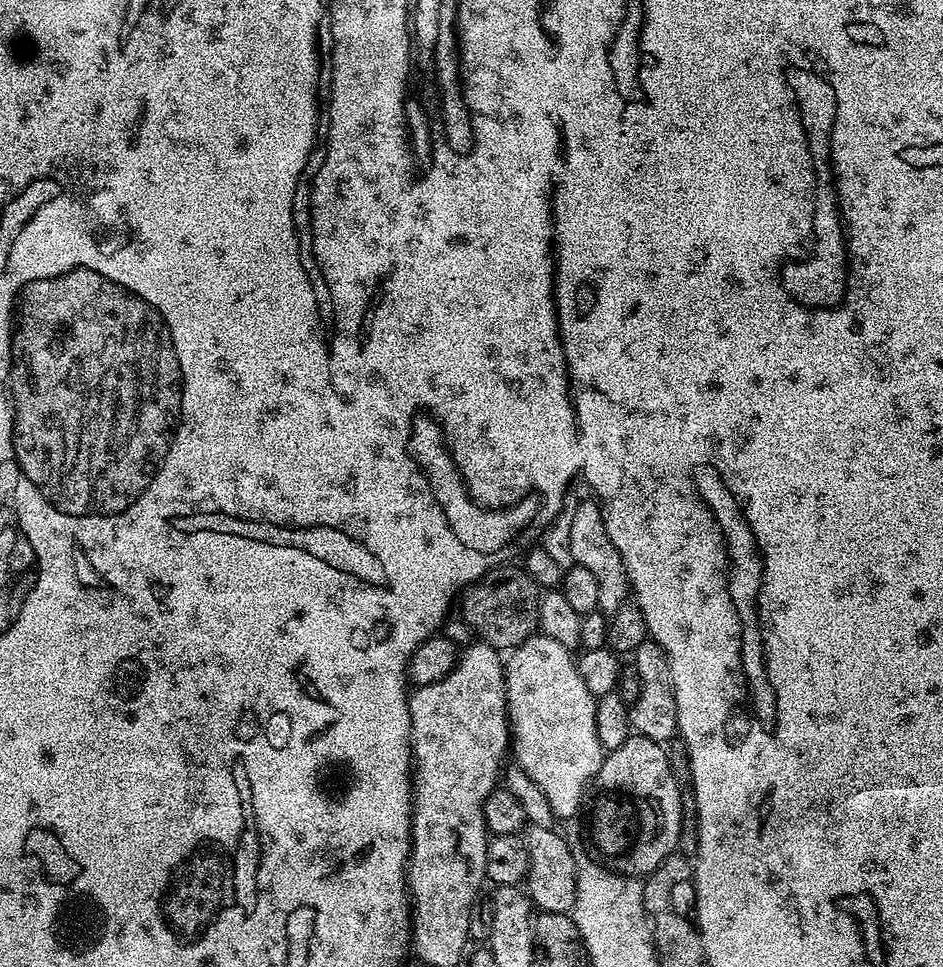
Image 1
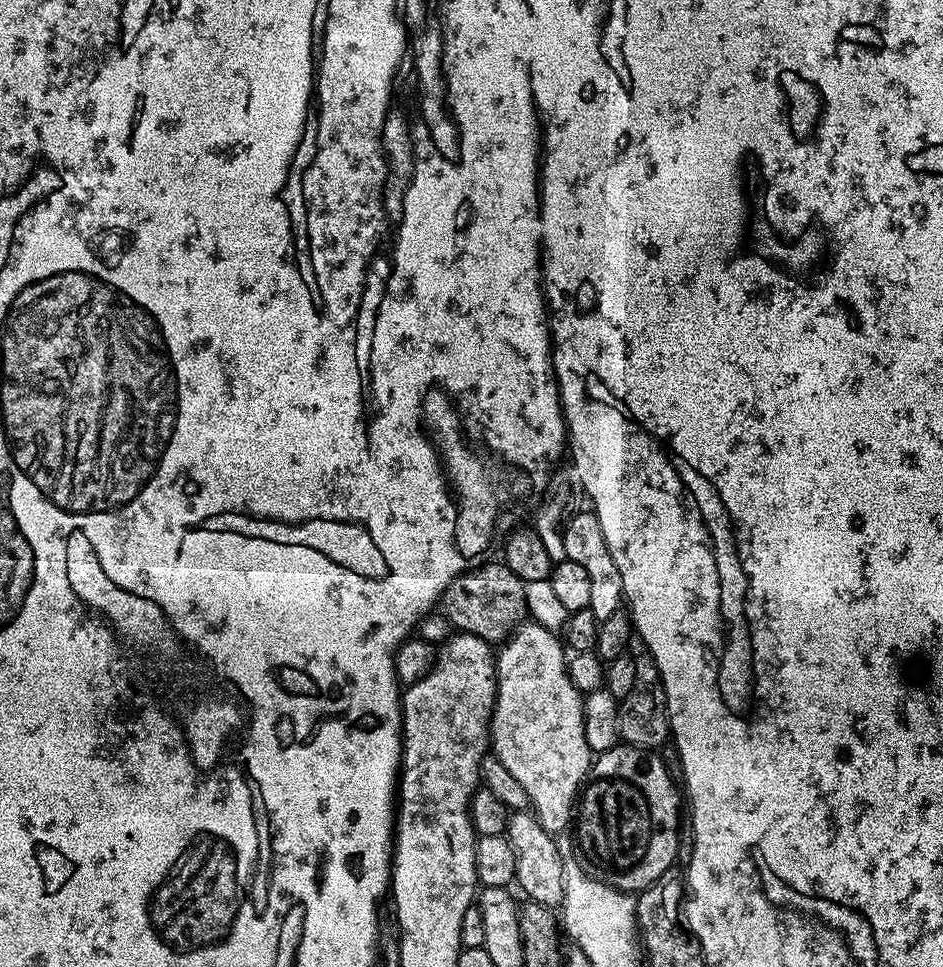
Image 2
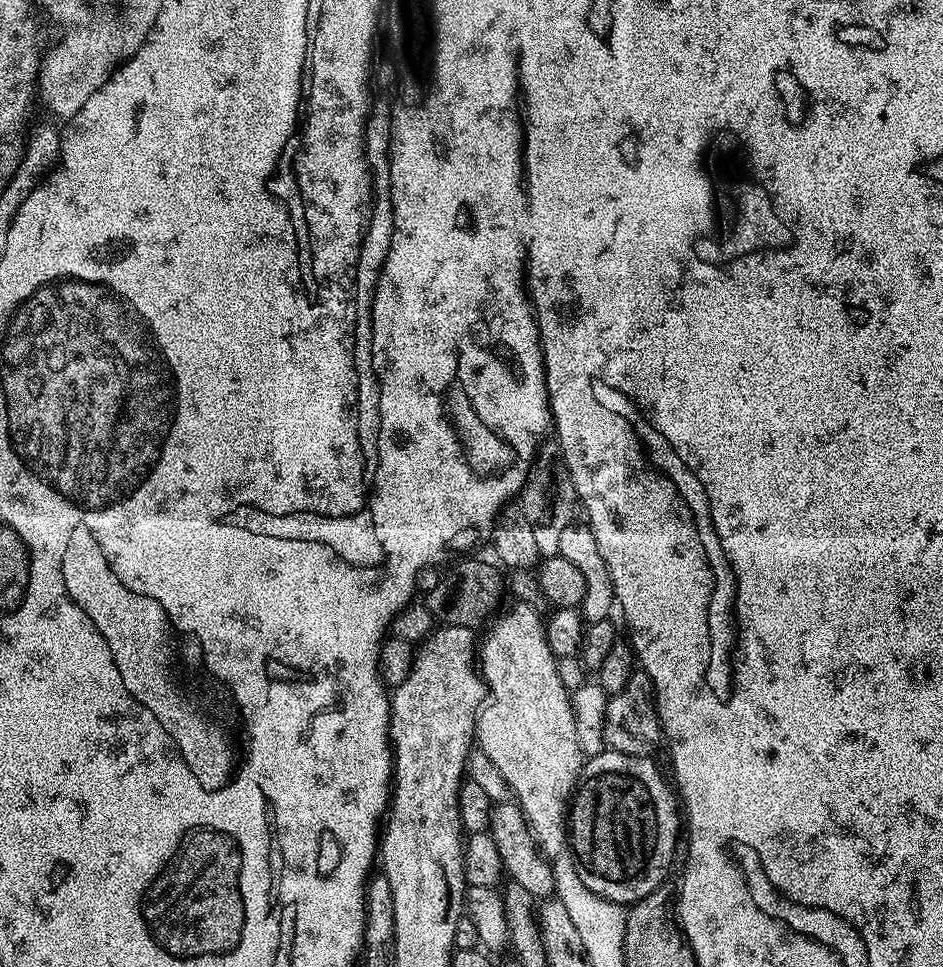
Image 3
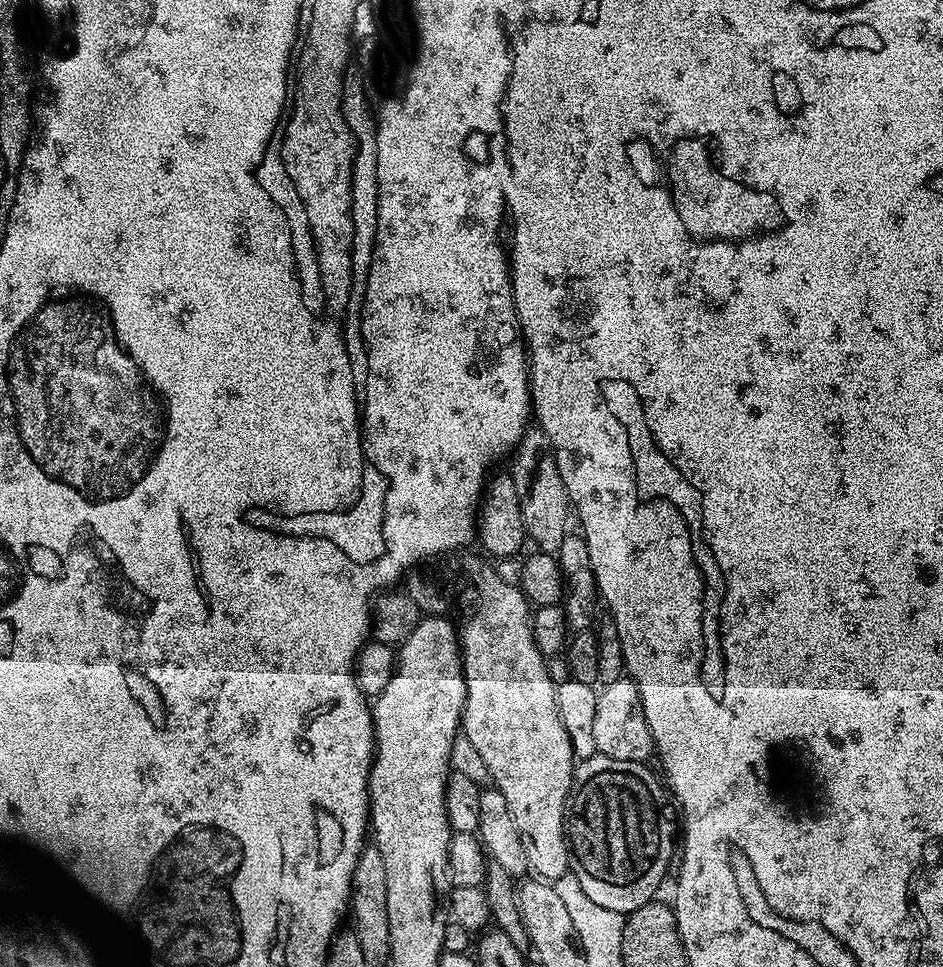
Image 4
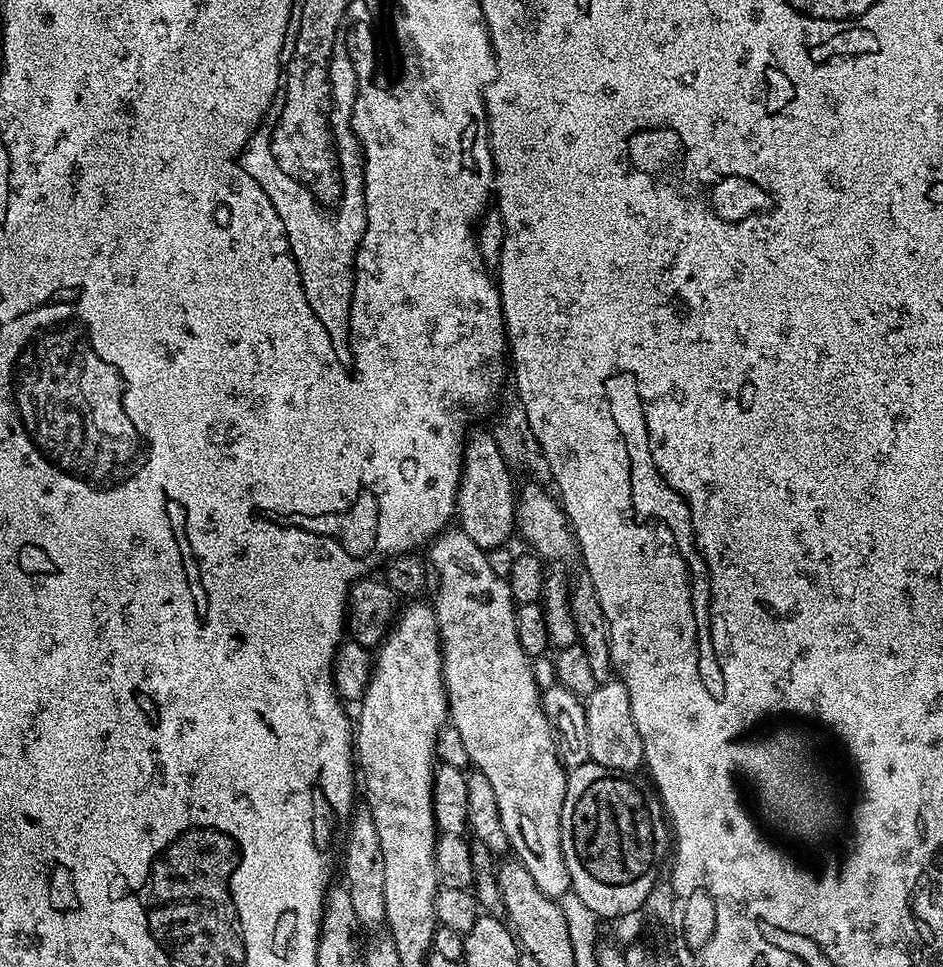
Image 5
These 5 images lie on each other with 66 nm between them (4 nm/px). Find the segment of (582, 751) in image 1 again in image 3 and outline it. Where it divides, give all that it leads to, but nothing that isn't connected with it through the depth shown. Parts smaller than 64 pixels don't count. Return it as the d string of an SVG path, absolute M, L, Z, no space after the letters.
M516 602L513 605L509 612L500 612L491 621L492 629L482 636L478 644L478 667L490 702L481 707L476 717L475 743L489 756L490 762L498 766L498 774L506 778L515 803L519 804L528 820L537 848L551 858L565 852L570 840L570 828L566 821L582 771L582 753L578 746L578 734L574 730L572 697L566 686L562 686L562 678L558 678L558 657L546 642L545 621L542 616L540 620L541 613L529 604Z

